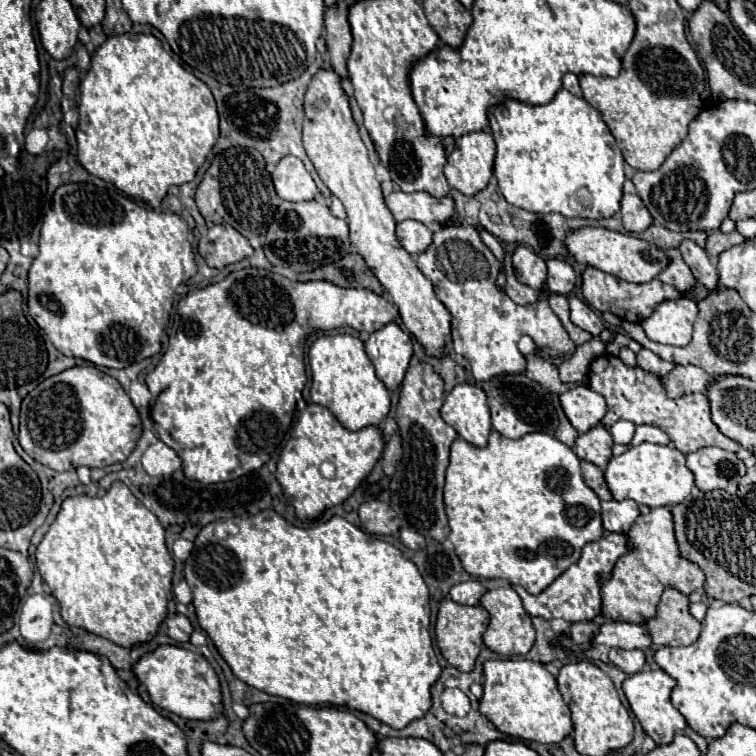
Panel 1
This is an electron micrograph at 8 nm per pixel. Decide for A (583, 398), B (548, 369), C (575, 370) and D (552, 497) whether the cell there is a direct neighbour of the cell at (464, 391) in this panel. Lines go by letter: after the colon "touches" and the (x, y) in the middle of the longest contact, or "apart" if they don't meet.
A: apart
B: apart
C: apart
D: touches (473, 444)

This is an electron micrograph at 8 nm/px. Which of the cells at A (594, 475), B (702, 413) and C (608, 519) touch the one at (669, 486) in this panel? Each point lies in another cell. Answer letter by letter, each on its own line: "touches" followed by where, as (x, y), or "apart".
A: touches (607, 484)
B: touches (680, 450)
C: touches (626, 499)

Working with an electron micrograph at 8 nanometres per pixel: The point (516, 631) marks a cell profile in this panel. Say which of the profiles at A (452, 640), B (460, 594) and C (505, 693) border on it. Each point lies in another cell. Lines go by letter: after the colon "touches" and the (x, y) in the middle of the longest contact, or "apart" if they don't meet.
A: touches (487, 623)
B: touches (482, 594)
C: touches (513, 656)

